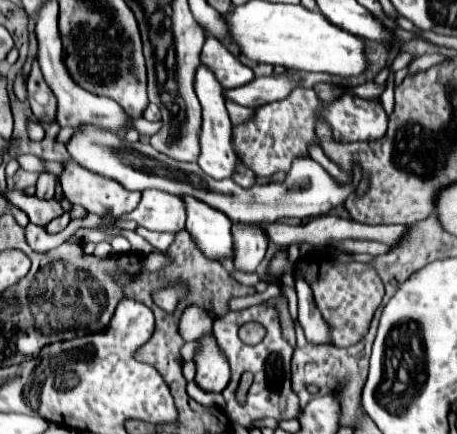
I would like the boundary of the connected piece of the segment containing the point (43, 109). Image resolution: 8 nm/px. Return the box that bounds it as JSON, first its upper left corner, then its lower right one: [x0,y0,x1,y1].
[28,63,56,121]

